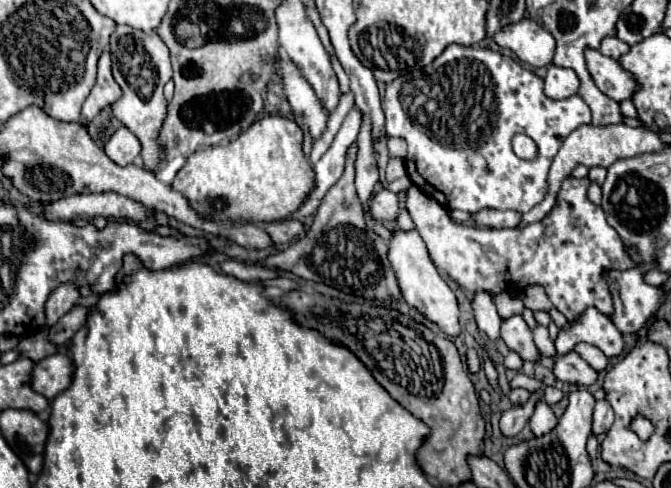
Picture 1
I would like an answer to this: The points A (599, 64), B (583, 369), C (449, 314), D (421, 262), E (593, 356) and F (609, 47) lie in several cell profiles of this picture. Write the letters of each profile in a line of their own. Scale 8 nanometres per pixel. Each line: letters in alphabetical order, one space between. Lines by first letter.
A
B
C D
E
F

